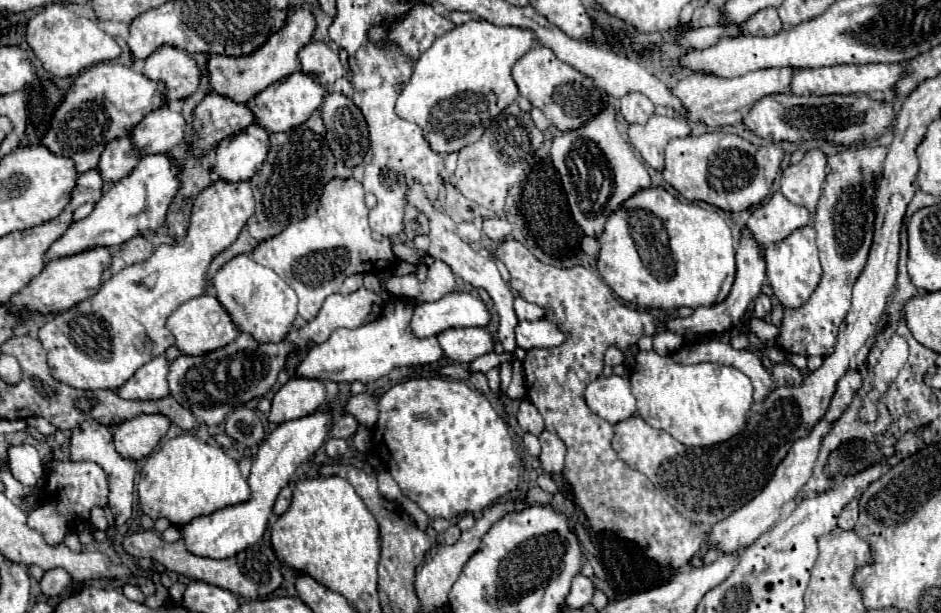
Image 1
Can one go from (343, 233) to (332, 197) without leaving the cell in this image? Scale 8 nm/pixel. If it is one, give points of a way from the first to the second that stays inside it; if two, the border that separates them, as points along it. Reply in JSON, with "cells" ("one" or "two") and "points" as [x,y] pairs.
{"cells":"one","points":[[339,214]]}

